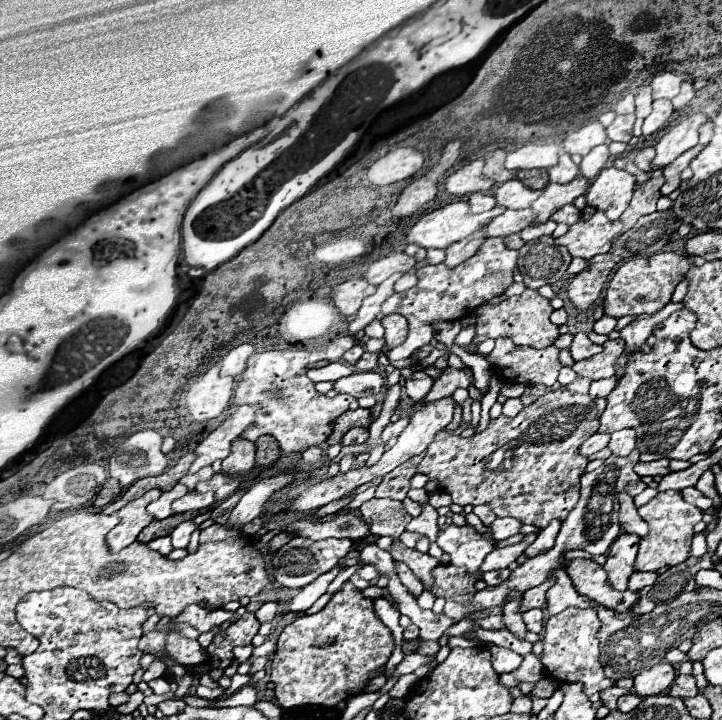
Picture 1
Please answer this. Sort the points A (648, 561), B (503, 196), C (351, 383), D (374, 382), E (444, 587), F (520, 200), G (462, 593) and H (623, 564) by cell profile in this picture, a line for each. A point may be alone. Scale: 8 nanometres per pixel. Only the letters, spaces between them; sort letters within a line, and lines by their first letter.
A
B F
C D
E G
H

